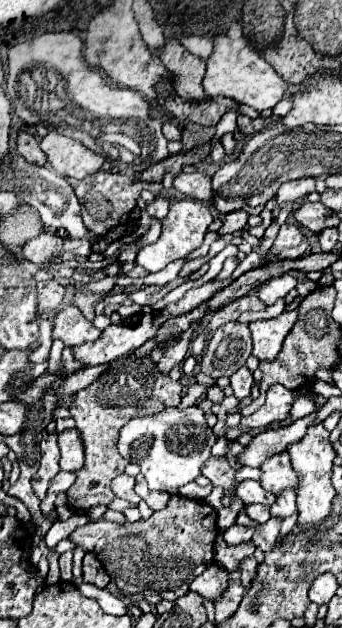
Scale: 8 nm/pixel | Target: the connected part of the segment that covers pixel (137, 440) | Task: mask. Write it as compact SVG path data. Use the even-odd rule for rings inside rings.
M170 408L130 420L120 430L118 452L122 458L142 468L142 476L146 478L150 490L168 490L174 486L184 486L200 474L202 464L210 458L210 448L214 442L216 436L212 428L208 428L200 408Z

